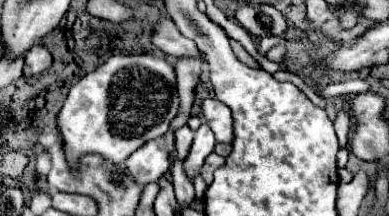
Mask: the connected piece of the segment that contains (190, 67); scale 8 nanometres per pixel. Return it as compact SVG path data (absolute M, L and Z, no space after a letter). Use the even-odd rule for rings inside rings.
M178 58L176 62L176 76L178 76L178 94L180 94L180 114L176 116L176 120L172 122L172 128L170 132L166 134L166 140L168 140L168 148L174 156L174 130L178 126L184 126L188 116L190 116L190 108L192 108L192 102L194 102L194 88L198 84L198 76L200 76L200 60L190 60L190 58Z

